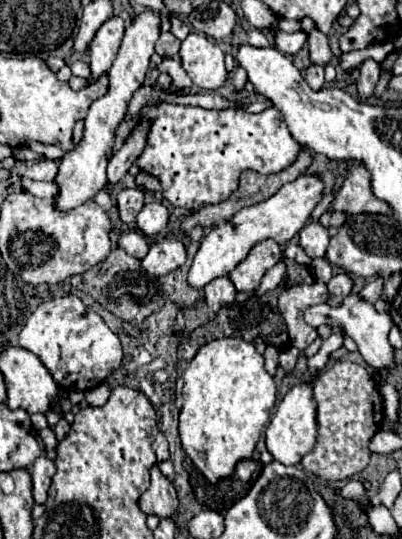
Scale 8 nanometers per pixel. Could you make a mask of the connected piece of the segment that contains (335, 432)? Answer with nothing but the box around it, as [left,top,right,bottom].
[301,361,383,481]

